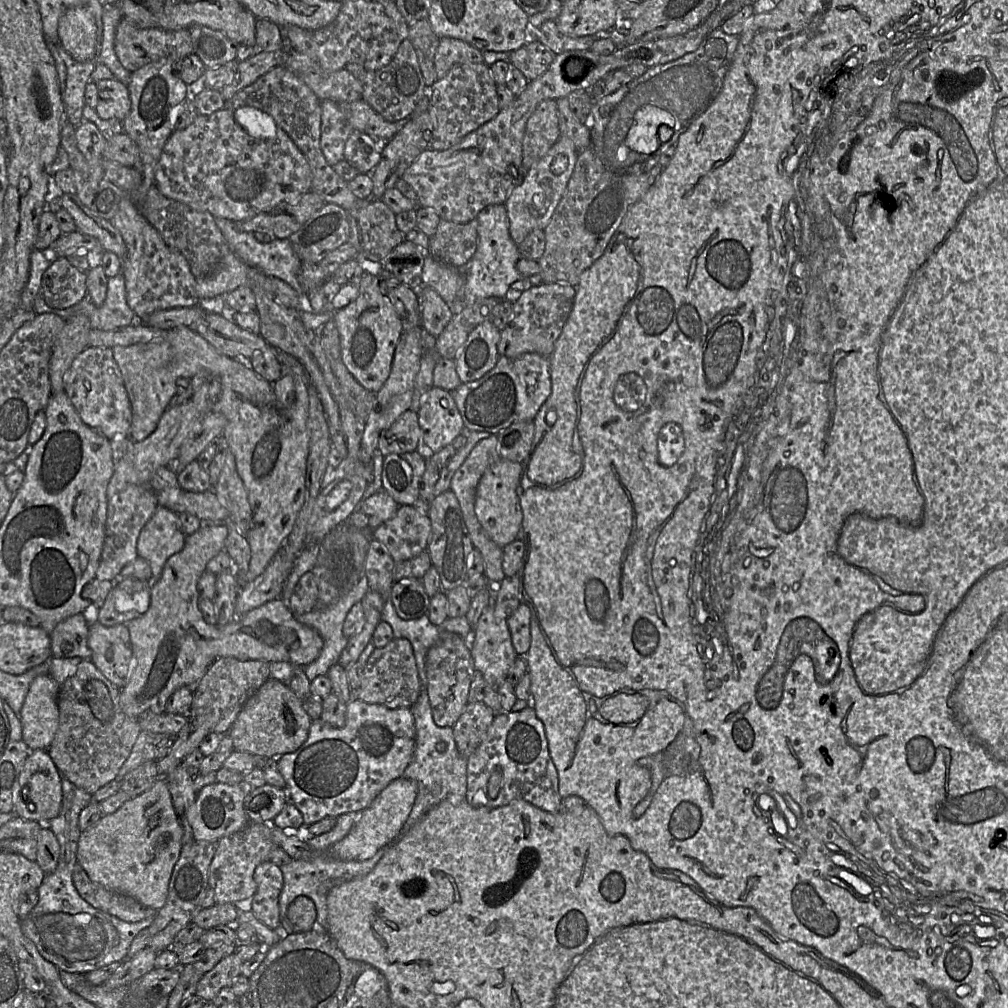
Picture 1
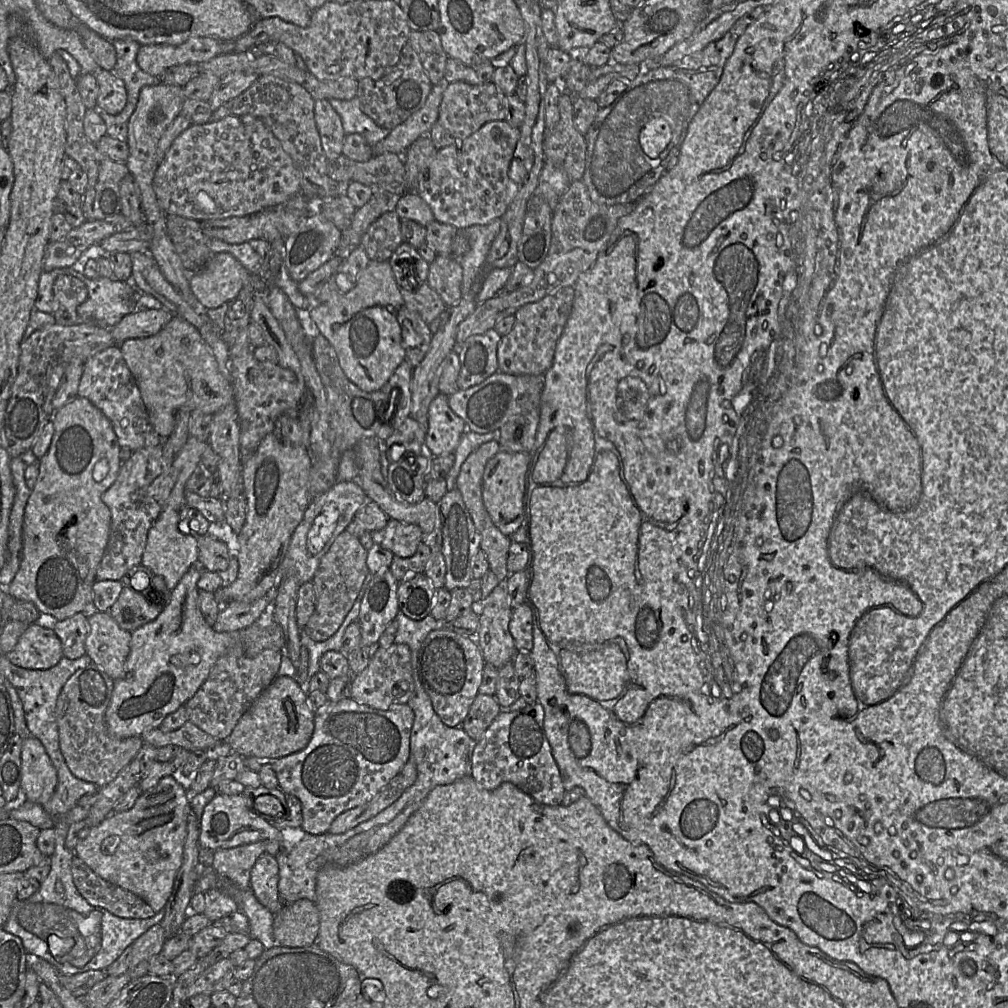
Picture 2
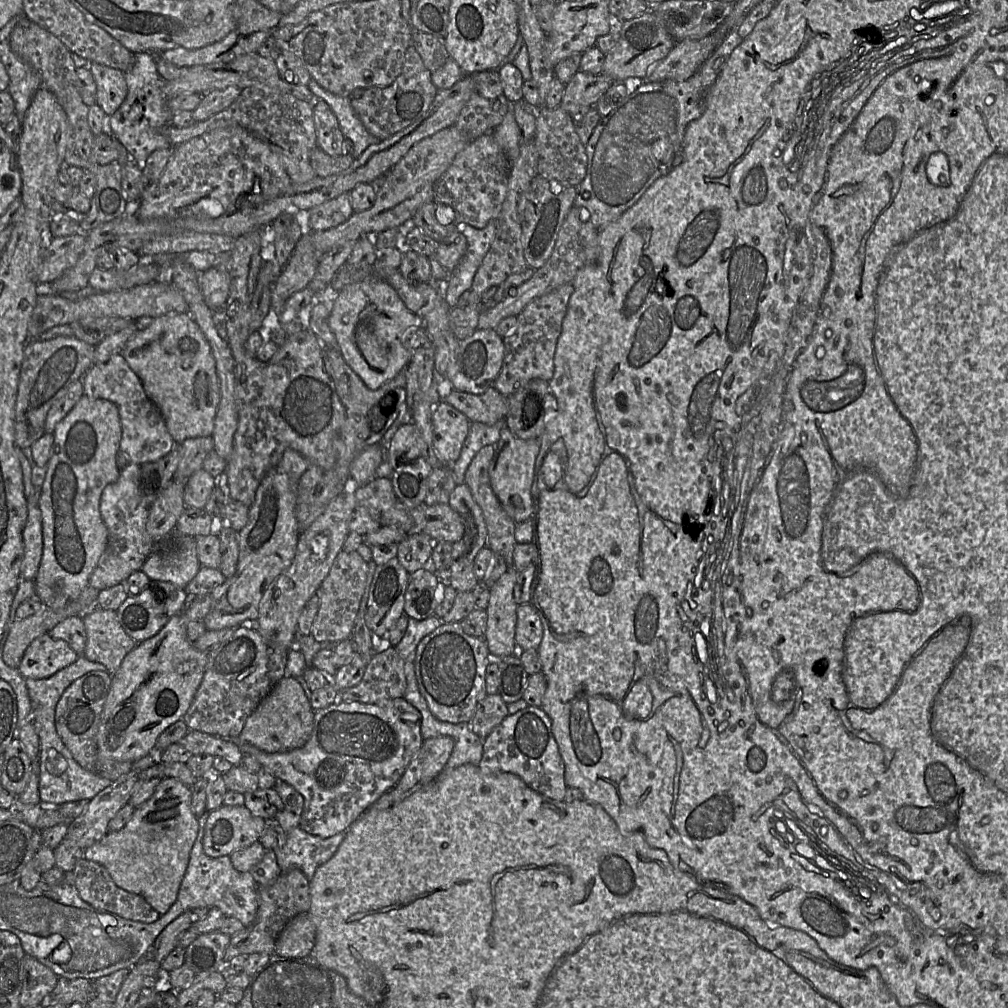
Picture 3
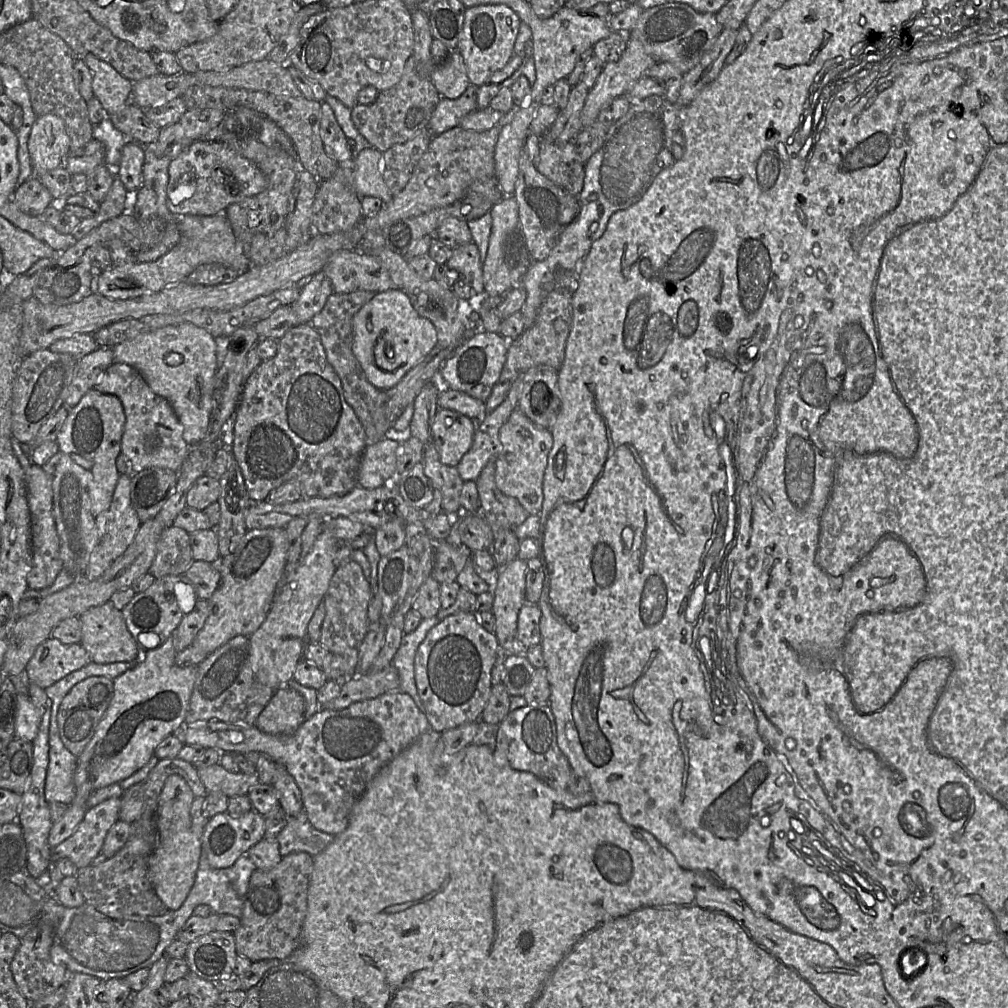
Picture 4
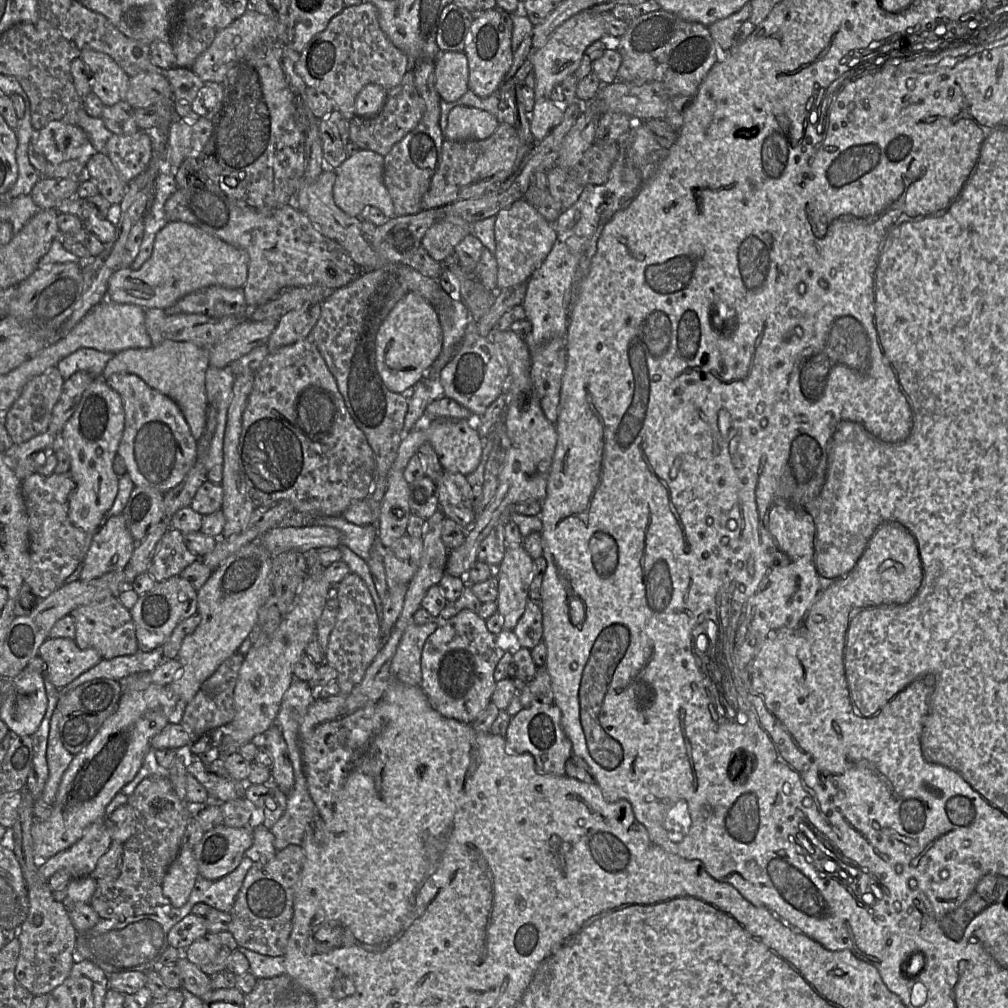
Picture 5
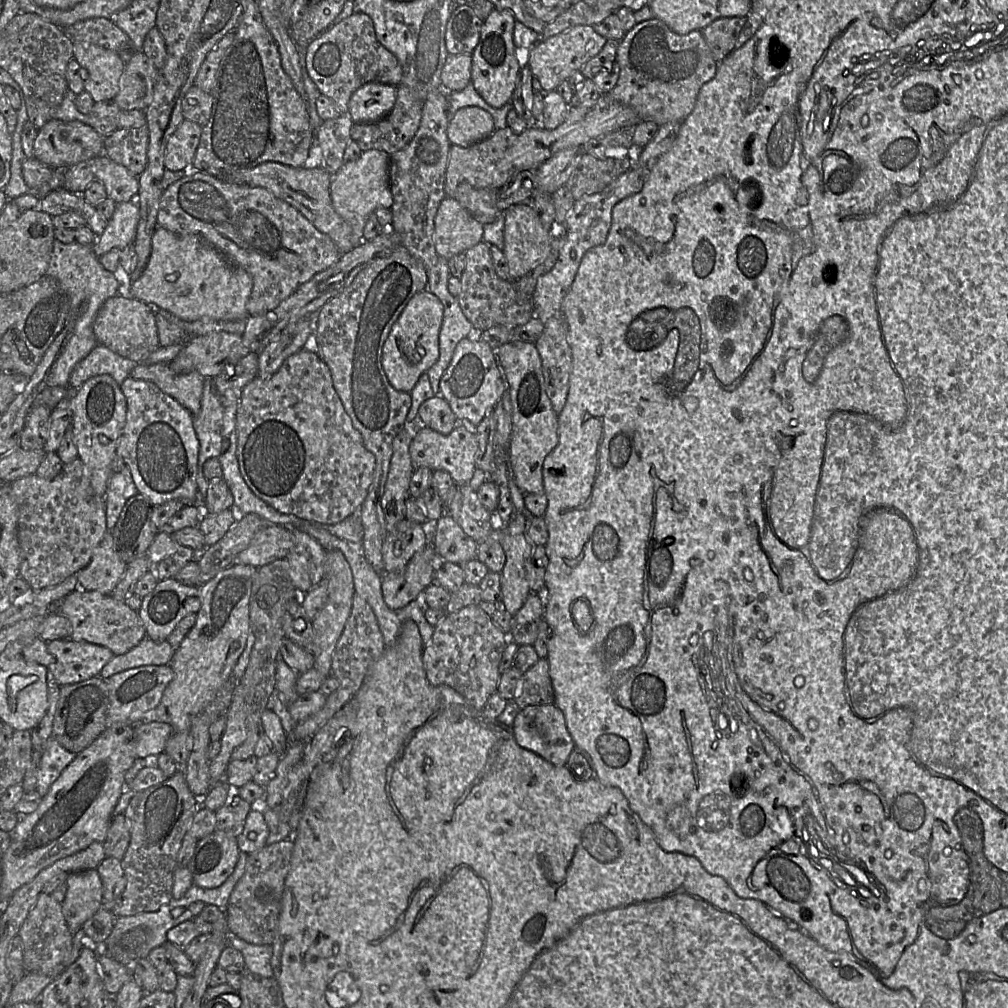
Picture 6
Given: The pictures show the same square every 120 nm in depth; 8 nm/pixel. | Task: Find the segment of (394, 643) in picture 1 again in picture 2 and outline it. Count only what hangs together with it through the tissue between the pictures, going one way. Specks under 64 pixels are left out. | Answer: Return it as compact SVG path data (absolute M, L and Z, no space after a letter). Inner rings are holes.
M393 643L388 647L379 647L368 663L368 666L358 675L354 675L350 697L374 709L388 710L392 705L407 704L415 691L411 668L411 651L406 644Z

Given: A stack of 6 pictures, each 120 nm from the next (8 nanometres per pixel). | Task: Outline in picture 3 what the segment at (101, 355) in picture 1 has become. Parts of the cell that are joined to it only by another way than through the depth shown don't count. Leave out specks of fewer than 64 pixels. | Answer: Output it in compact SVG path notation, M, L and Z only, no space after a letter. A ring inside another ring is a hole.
M121 353L113 355L105 363L93 364L85 373L82 381L84 395L90 398L109 400L118 407L122 429L120 451L129 457L131 463L141 466L145 463L154 462L167 455L175 447L176 442L168 432L159 408L148 398L141 380L129 367Z

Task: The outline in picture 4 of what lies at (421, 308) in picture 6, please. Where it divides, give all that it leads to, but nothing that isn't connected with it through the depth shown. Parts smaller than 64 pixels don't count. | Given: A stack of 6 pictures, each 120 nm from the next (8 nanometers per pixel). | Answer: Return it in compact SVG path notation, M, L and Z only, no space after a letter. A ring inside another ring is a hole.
M400 289L376 293L353 317L352 352L367 380L380 390L395 387L436 346L435 326L418 314Z

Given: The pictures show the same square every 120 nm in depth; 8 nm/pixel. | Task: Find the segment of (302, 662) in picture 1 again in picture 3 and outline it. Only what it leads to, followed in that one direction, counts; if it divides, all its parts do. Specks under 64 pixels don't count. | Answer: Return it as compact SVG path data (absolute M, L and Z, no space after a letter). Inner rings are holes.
M184 612L171 617L153 637L139 642L124 657L118 670L112 674L110 691L101 714L97 733L98 759L135 762L152 752L159 735L170 725L182 719L202 681L208 652L194 647L186 636Z

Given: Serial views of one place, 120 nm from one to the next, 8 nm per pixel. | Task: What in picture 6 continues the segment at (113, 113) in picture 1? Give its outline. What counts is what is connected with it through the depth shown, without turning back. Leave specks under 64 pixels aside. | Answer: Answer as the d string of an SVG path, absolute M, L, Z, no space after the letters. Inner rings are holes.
M74 42L73 57L86 72L84 89L94 102L114 100L125 60L112 50L83 42Z

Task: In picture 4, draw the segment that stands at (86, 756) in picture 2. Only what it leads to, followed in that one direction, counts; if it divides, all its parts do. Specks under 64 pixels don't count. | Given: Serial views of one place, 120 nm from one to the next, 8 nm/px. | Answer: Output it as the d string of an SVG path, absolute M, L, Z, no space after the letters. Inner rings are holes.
M90 676L75 684L65 695L57 712L57 725L64 746L77 758L92 739L113 696L113 680Z

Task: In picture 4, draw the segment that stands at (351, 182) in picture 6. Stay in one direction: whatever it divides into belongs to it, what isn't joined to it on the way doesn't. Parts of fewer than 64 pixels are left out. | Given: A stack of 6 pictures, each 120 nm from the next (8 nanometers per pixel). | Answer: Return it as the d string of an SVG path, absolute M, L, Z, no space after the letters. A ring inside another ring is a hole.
M375 148L362 150L352 160L352 182L359 197L376 197L383 203L392 200L393 195L383 178L383 153Z

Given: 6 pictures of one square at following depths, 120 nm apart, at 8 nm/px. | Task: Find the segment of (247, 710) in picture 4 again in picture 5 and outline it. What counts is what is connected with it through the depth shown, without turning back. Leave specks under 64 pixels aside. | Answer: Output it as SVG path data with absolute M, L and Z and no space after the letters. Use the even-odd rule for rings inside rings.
M239 652L225 659L201 684L193 699L182 707L180 722L192 732L195 740L209 731L230 723L233 719L235 714L233 693L243 660L244 655Z

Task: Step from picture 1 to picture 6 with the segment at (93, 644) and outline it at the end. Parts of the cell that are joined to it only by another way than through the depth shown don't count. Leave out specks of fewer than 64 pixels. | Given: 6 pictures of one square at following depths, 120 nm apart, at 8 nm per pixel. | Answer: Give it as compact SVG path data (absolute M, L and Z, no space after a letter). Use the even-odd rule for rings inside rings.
M77 588L57 605L57 612L68 618L72 625L70 639L106 647L114 655L125 654L146 636L138 613L129 608L124 601L113 598L111 594Z

